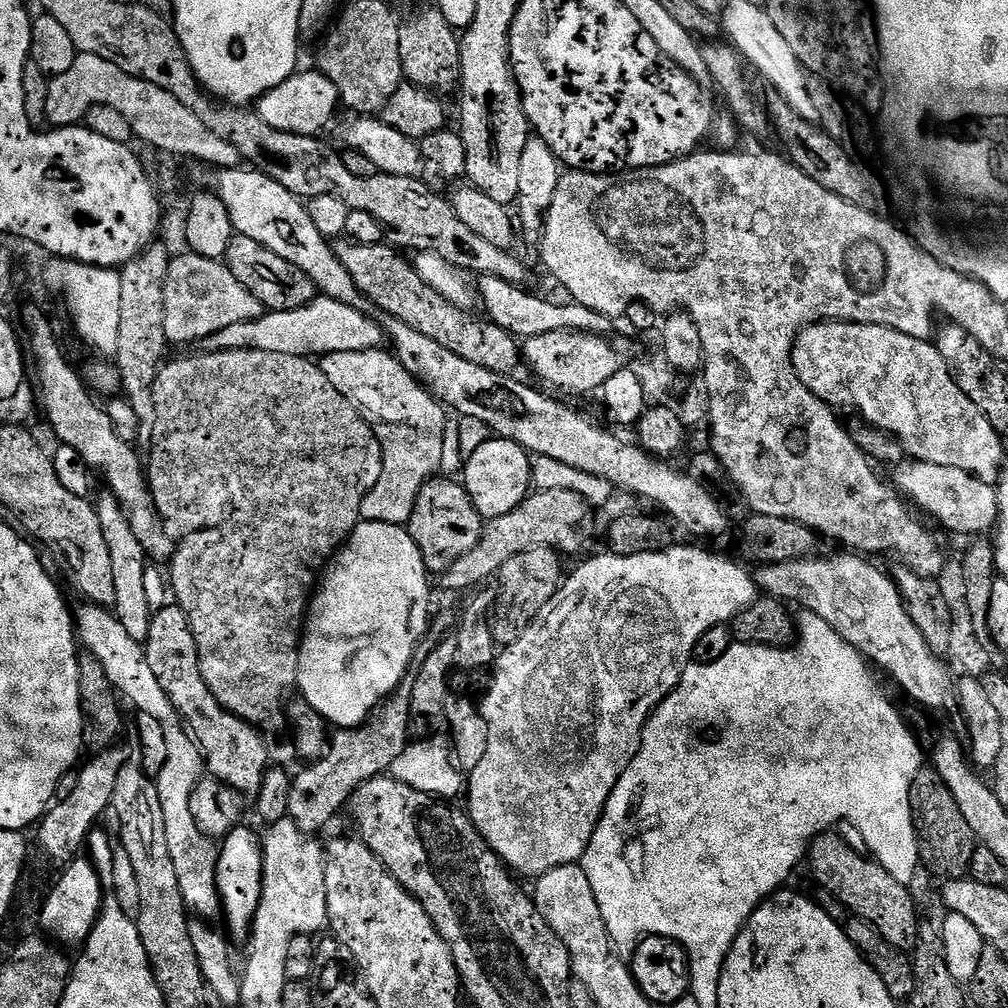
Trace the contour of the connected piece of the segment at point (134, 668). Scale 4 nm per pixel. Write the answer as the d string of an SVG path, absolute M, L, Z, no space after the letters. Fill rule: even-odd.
M84 602L81 605L74 612L74 627L79 643L88 647L85 648L87 655L102 662L102 670L106 670L106 678L110 678L117 693L127 703L129 700L137 713L150 714L150 718L155 718L158 726L162 726L162 734L166 734L166 766L162 766L154 778L158 798L162 802L162 818L166 822L166 846L170 846L170 858L174 861L174 871L178 873L178 890L182 890L184 905L188 907L189 913L209 922L215 921L215 916L219 917L222 912L216 885L218 844L213 837L198 830L190 815L190 794L206 772L204 755L176 713L170 698L166 698L166 690L162 690L154 669L148 664L143 643L126 634L126 626L118 622L115 611L102 604Z

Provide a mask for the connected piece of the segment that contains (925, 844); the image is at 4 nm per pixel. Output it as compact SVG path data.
M931 766L921 767L920 773L914 778L912 789L908 795L910 798L910 810L912 821L916 827L916 841L920 851L920 863L925 869L929 868L936 876L941 876L941 881L963 880L970 873L970 862L974 858L974 850L978 847L978 841L974 830L966 823L958 802L954 802L954 794L950 792L946 782Z

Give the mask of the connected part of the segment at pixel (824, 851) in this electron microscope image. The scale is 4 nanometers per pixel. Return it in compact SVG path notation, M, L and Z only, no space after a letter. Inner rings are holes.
M832 830L824 832L810 845L812 872L821 884L820 888L844 903L852 916L860 916L870 922L870 926L874 926L874 930L878 930L878 934L882 934L882 938L895 948L915 948L920 939L922 917L916 913L916 900L908 893L909 885L898 882L898 878L893 878L878 861L836 834Z

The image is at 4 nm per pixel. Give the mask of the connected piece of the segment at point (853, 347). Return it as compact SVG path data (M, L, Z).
M843 322L811 324L803 328L796 338L796 345L792 348L792 365L797 380L806 386L806 390L813 392L819 400L825 400L833 409L853 408L860 412L865 425L895 438L911 459L930 462L934 466L954 466L990 485L999 481L1005 467L1005 441L996 433L994 426L990 426L986 414L982 414L982 410L978 410L978 406L974 406L974 402L958 390L935 343L910 338L886 326L874 328Z

